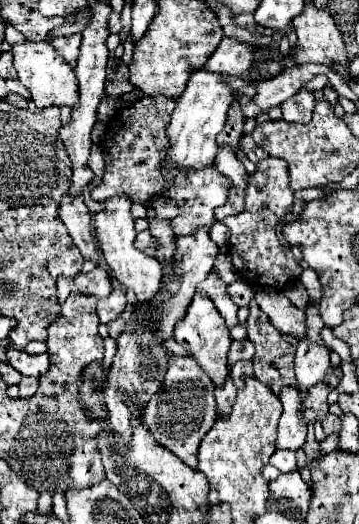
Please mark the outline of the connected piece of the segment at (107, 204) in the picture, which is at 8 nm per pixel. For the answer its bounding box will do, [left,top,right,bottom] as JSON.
[94,195,162,299]

